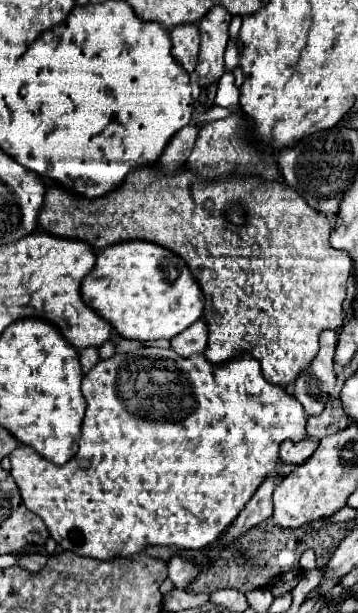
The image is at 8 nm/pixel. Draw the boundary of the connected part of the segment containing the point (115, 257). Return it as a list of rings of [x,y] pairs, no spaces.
[[[123,241],[115,243],[103,251],[97,251],[97,263],[93,271],[83,279],[83,299],[93,307],[103,319],[113,323],[113,329],[125,339],[155,341],[173,339],[187,327],[191,327],[203,315],[203,291],[189,271],[187,263],[173,251],[149,241]]]

